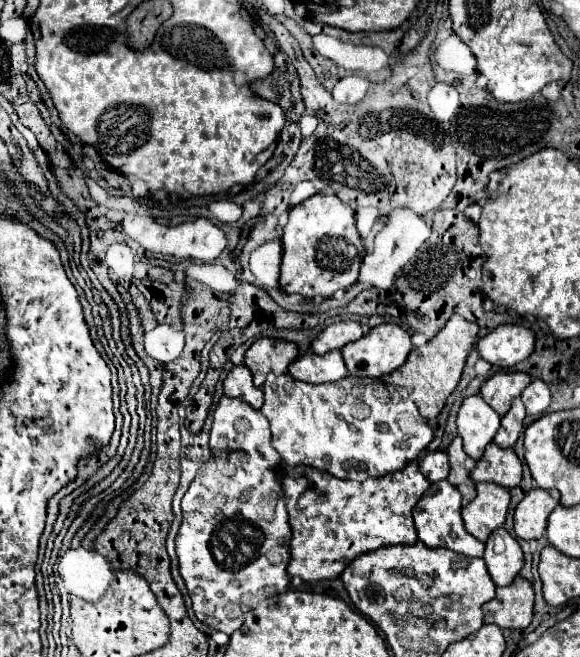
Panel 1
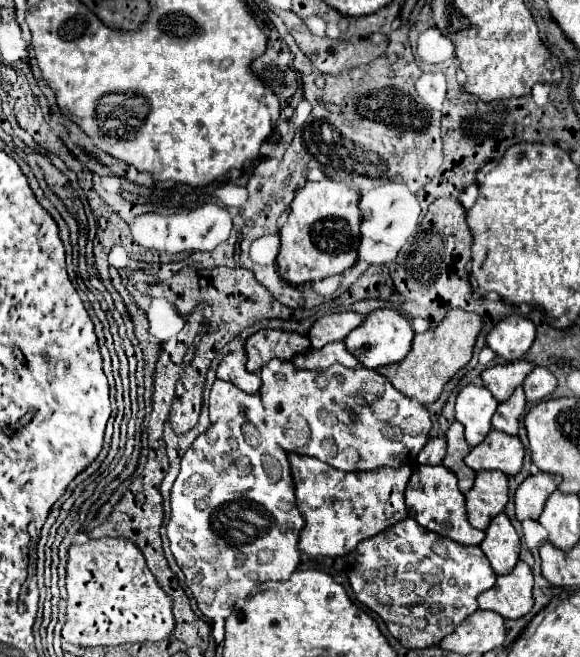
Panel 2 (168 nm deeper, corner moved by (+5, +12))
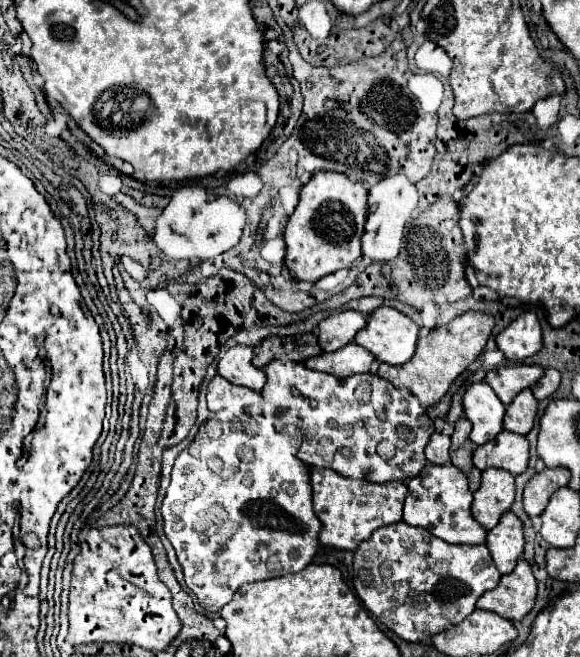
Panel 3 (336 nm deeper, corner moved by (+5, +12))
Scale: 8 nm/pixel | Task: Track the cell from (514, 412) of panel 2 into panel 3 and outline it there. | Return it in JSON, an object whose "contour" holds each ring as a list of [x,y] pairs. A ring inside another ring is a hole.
{"contour":[[[526,388],[506,408],[504,428],[508,432],[526,436],[534,428],[534,424],[536,424],[536,416],[538,416],[538,400],[534,398],[532,390]]]}

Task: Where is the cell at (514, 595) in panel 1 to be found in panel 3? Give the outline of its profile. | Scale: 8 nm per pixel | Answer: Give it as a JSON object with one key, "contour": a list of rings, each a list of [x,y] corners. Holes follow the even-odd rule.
{"contour":[[[520,558],[516,568],[510,574],[504,574],[494,590],[484,592],[478,598],[476,608],[496,612],[510,622],[516,622],[532,610],[534,600],[536,580],[530,570],[530,564],[524,558]]]}

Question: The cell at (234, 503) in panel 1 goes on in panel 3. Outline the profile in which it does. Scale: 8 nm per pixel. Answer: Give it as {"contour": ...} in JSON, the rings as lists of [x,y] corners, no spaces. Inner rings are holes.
{"contour":[[[224,408],[210,414],[172,468],[172,480],[160,508],[164,532],[178,554],[188,588],[208,612],[220,612],[240,584],[300,572],[318,552],[322,524],[310,500],[310,468],[298,460],[292,448],[282,440],[284,438],[264,416],[252,418],[244,410]]]}

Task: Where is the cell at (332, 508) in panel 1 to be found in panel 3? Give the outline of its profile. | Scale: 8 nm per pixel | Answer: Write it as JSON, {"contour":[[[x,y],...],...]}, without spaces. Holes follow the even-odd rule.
{"contour":[[[312,468],[312,488],[314,510],[322,522],[320,542],[340,550],[356,550],[376,528],[400,522],[408,492],[406,484],[362,484],[362,480],[346,480],[324,468]]]}

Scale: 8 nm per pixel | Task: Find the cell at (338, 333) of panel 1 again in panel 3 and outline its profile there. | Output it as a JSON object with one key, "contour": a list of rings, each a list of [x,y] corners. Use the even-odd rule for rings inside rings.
{"contour":[[[354,310],[338,312],[318,324],[318,342],[324,352],[334,352],[350,344],[358,330],[366,326],[366,316]]]}

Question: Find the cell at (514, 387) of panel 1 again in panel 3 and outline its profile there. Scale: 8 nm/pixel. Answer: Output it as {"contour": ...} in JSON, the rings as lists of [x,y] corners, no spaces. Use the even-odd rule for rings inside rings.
{"contour":[[[514,364],[514,366],[498,366],[486,374],[486,382],[492,386],[492,390],[500,396],[500,400],[508,406],[518,392],[524,388],[530,388],[534,382],[538,382],[544,374],[544,368],[532,364]]]}

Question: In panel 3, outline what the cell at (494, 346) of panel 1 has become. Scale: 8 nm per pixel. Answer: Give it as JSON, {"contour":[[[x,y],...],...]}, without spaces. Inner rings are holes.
{"contour":[[[520,314],[496,336],[496,344],[508,360],[524,360],[534,356],[542,348],[542,332],[536,314]]]}

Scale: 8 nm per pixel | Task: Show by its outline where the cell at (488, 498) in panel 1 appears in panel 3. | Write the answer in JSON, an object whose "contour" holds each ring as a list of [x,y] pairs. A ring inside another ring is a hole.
{"contour":[[[486,468],[482,472],[482,484],[474,492],[472,514],[486,528],[494,528],[504,512],[510,510],[514,502],[516,486],[514,476],[502,468]]]}

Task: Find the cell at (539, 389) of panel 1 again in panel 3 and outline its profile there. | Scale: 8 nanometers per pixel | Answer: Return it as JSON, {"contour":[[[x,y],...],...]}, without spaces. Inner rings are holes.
{"contour":[[[546,370],[544,376],[538,380],[538,384],[532,386],[532,392],[538,400],[550,398],[560,386],[560,372],[558,370]]]}

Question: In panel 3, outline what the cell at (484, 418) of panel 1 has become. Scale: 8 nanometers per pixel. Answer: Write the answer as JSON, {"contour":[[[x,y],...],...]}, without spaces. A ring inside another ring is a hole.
{"contour":[[[486,382],[472,384],[464,394],[464,414],[472,422],[470,438],[476,446],[490,442],[504,430],[506,406]]]}

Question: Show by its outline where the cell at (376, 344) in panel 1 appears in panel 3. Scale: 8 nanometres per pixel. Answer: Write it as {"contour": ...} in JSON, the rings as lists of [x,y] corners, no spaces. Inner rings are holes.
{"contour":[[[380,306],[370,314],[366,328],[356,334],[354,342],[370,350],[378,362],[404,364],[416,352],[418,330],[406,314]]]}

